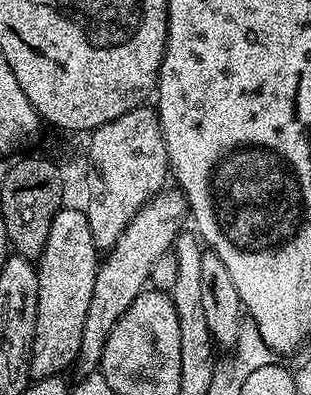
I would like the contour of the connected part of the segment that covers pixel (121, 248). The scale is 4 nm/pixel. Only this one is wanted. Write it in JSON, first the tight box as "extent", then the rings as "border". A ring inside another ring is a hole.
{"extent":[73,188,189,378],"border":[[[177,188],[166,189],[156,195],[125,226],[121,238],[112,248],[106,249],[99,269],[95,271],[93,298],[89,298],[89,314],[85,314],[85,330],[81,330],[81,346],[73,365],[76,377],[82,378],[99,371],[99,363],[105,354],[105,342],[117,326],[121,314],[133,306],[133,302],[148,287],[151,272],[159,259],[172,251],[176,237],[183,227],[183,219],[189,216],[187,200]]]}

